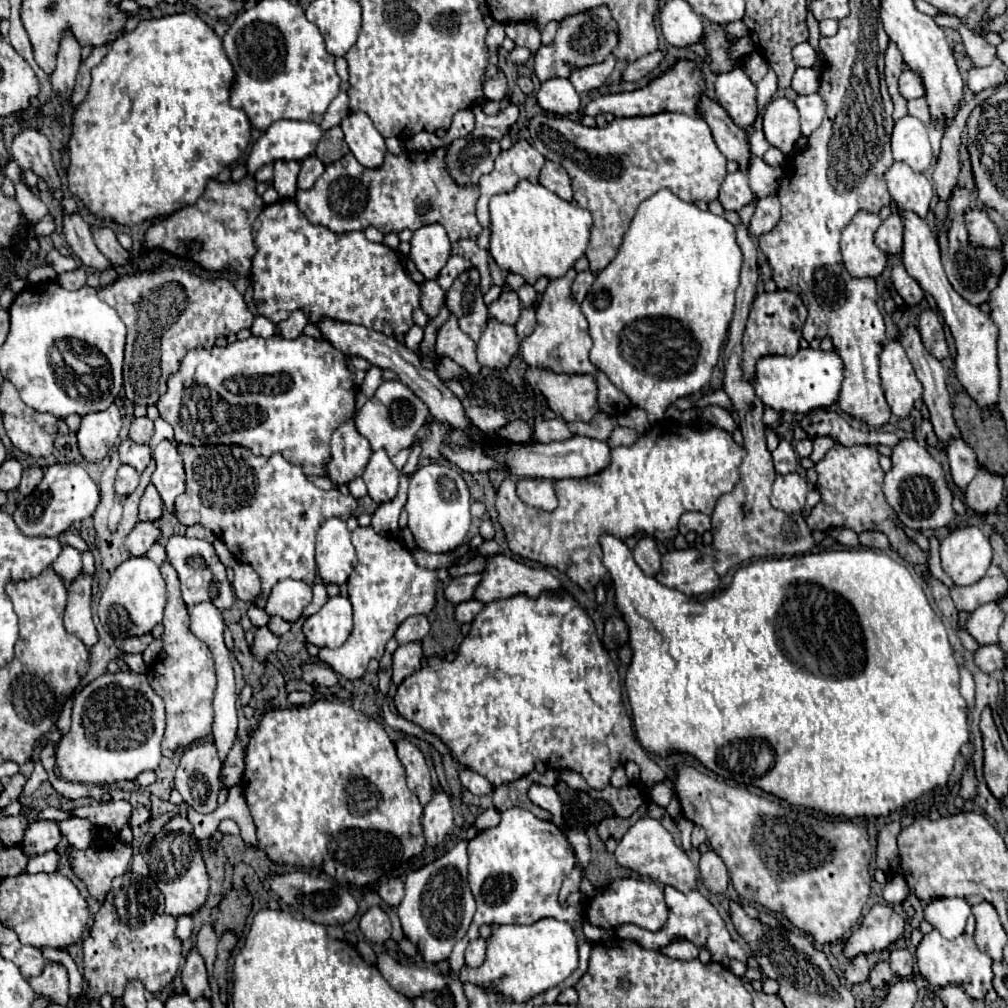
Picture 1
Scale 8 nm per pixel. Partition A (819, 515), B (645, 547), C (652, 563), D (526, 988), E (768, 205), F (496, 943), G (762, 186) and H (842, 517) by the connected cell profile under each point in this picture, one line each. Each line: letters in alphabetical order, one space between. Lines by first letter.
A H
B C
D F
E
G

